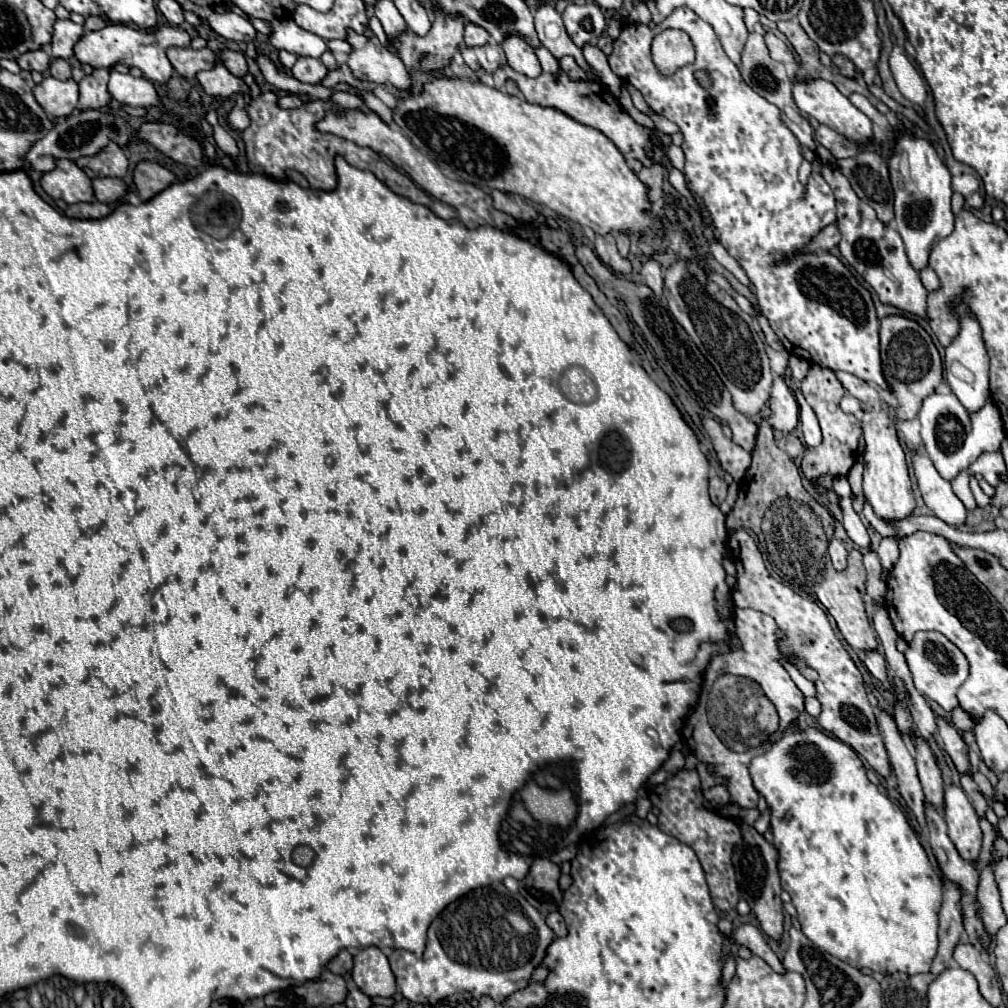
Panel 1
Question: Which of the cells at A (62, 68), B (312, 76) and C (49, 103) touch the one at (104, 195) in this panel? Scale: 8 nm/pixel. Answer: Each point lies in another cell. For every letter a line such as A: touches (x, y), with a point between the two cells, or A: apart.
A: apart
B: apart
C: apart

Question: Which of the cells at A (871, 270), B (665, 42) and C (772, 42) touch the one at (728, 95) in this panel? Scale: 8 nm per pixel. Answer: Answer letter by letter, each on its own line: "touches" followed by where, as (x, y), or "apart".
A: touches (832, 193)
B: touches (679, 67)
C: apart

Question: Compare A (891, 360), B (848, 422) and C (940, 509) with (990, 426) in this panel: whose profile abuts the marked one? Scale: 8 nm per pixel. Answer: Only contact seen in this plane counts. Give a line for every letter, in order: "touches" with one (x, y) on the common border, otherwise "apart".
A: touches (924, 400)
B: apart
C: touches (932, 464)

